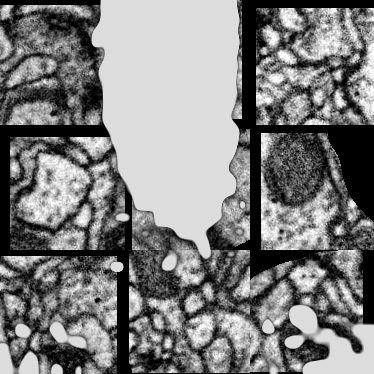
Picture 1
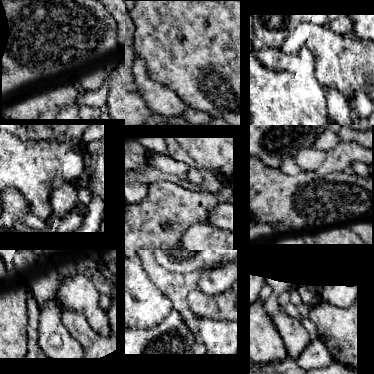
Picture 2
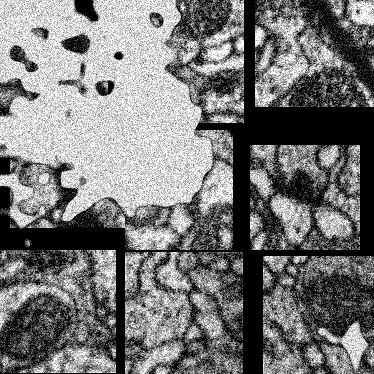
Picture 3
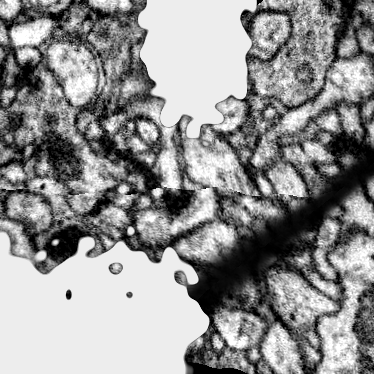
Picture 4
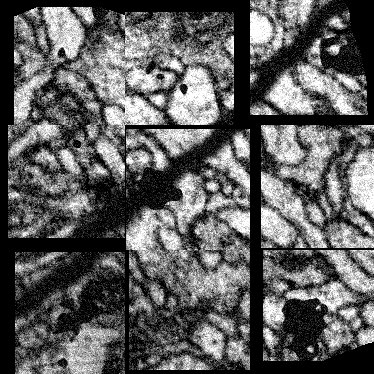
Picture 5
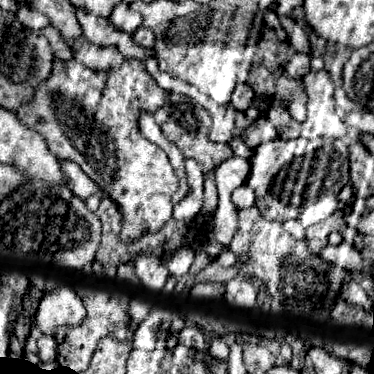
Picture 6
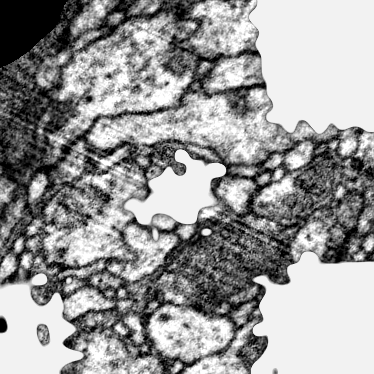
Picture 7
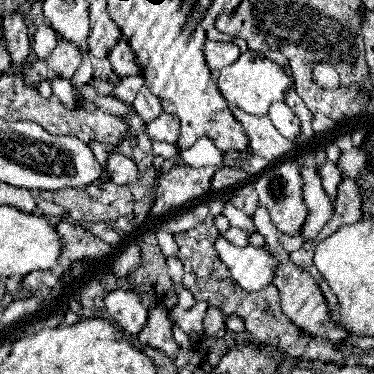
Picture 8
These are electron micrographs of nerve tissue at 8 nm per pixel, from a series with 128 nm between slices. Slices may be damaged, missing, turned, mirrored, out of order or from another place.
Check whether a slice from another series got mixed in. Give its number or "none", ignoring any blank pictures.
7

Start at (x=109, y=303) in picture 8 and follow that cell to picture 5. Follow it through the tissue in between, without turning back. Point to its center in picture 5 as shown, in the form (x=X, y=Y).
(x=211, y=340)

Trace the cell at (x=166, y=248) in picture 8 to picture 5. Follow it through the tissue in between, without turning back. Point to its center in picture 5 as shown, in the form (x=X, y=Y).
(x=172, y=242)

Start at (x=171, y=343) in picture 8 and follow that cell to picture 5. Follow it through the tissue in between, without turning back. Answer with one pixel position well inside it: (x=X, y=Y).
(x=238, y=352)

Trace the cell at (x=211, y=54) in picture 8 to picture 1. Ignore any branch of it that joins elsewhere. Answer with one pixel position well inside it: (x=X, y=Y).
(x=285, y=212)

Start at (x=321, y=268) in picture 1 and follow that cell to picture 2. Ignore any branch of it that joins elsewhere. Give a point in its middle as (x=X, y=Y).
(x=308, y=159)

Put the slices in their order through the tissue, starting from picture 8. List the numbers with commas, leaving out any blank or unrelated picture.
8, 5, 4, 3, 2, 6, 1

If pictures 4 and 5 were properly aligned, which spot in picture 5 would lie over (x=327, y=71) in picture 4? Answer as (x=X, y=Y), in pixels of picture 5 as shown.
(x=272, y=16)

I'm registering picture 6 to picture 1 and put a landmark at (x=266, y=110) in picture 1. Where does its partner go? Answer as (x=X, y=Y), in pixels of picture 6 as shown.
(x=280, y=210)

